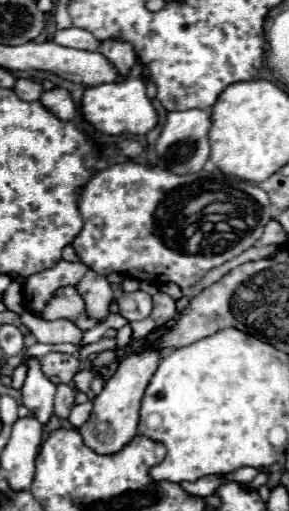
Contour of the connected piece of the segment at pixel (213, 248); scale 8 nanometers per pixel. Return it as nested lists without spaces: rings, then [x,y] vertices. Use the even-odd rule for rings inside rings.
[[[135,161],[97,171],[81,191],[79,211],[85,225],[73,241],[73,247],[89,269],[101,275],[117,271],[155,287],[171,281],[181,289],[189,289],[211,269],[253,247],[271,219],[269,197],[259,185],[245,183],[237,177],[225,177],[219,171],[211,175],[205,171],[177,175]],[[205,185],[215,185],[213,191],[221,195],[221,205],[211,205],[211,217],[191,221],[191,217],[183,215],[183,209],[193,197],[203,193],[201,189]],[[191,223],[197,223],[197,231],[201,233],[201,243],[195,253],[187,245],[189,239],[183,239]]]

